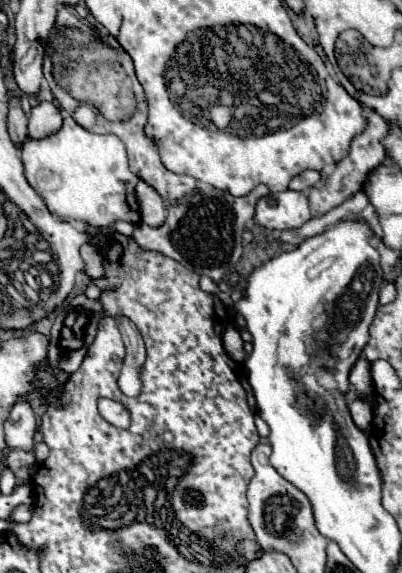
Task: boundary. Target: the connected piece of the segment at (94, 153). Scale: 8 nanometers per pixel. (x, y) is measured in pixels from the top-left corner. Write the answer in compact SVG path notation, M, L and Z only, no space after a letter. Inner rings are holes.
M68 116L58 132L42 140L24 140L20 152L26 180L44 198L52 214L66 220L82 220L96 228L110 228L116 220L140 222L134 194L138 176L128 168L126 148L118 136L88 132Z

